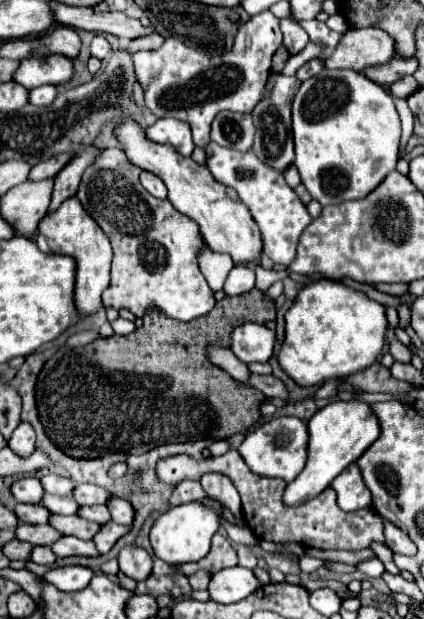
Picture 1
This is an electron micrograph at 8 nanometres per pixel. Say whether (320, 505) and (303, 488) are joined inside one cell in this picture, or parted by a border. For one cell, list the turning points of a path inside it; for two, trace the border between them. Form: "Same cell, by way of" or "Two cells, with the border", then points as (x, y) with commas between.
Two cells, with the border (288, 483), (283, 496), (283, 502), (287, 506), (304, 504), (321, 494), (325, 488), (331, 485)

